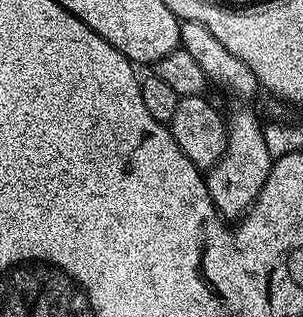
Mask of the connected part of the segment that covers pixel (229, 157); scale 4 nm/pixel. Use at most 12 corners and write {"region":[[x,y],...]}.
{"region":[[226,117],[224,154],[207,170],[225,222],[245,216],[272,170],[261,119]]}

